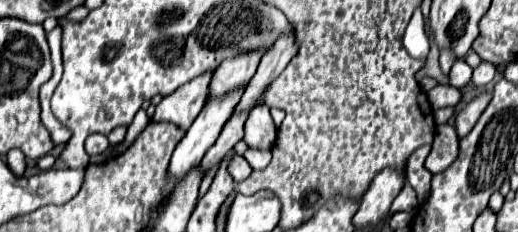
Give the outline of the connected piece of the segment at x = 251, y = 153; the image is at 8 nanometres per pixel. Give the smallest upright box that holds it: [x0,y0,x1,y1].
[245,149,271,169]

